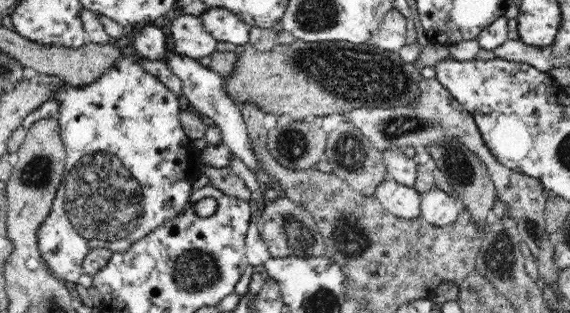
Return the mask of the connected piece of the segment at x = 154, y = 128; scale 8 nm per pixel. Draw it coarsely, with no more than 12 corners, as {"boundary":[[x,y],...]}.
{"boundary":[[140,59],[60,85],[36,244],[78,284],[186,210],[201,150]]}

